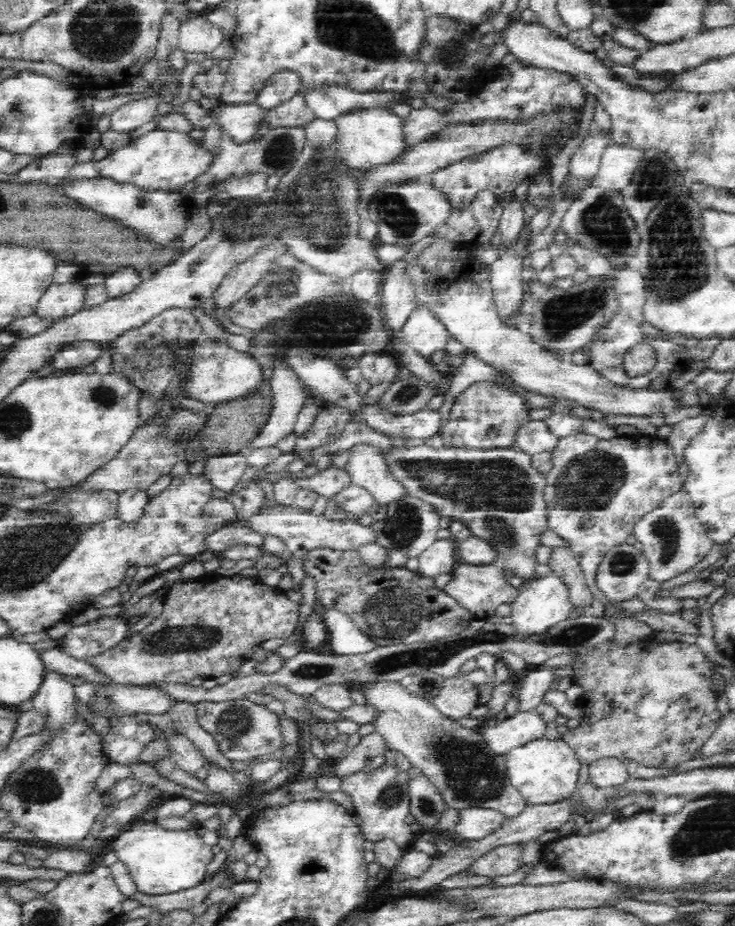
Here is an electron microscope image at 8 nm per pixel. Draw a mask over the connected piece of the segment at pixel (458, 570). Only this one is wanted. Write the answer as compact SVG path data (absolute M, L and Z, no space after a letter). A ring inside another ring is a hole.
M460 561L452 572L452 578L444 586L444 592L449 594L460 607L468 611L470 620L488 620L495 614L495 608L499 604L511 604L514 597L518 594L518 589L506 581L502 565L475 565Z

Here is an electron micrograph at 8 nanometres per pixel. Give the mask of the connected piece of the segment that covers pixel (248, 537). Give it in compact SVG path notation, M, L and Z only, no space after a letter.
M238 519L230 523L226 523L206 538L208 550L218 554L219 556L228 548L240 544L250 544L254 547L261 547L263 535L256 530L248 521L248 519Z

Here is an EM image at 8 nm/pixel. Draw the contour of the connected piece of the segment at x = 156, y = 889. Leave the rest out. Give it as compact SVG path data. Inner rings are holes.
M140 820L120 833L108 845L108 851L124 862L134 883L149 894L182 891L202 883L207 879L206 865L213 858L211 847L205 845L200 837L198 825L181 830L168 830L160 827L154 820Z

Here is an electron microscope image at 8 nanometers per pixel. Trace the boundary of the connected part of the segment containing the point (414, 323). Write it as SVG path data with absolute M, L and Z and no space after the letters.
M418 303L403 322L404 336L418 352L430 356L446 348L446 340L452 334L447 326L435 315L433 308Z

